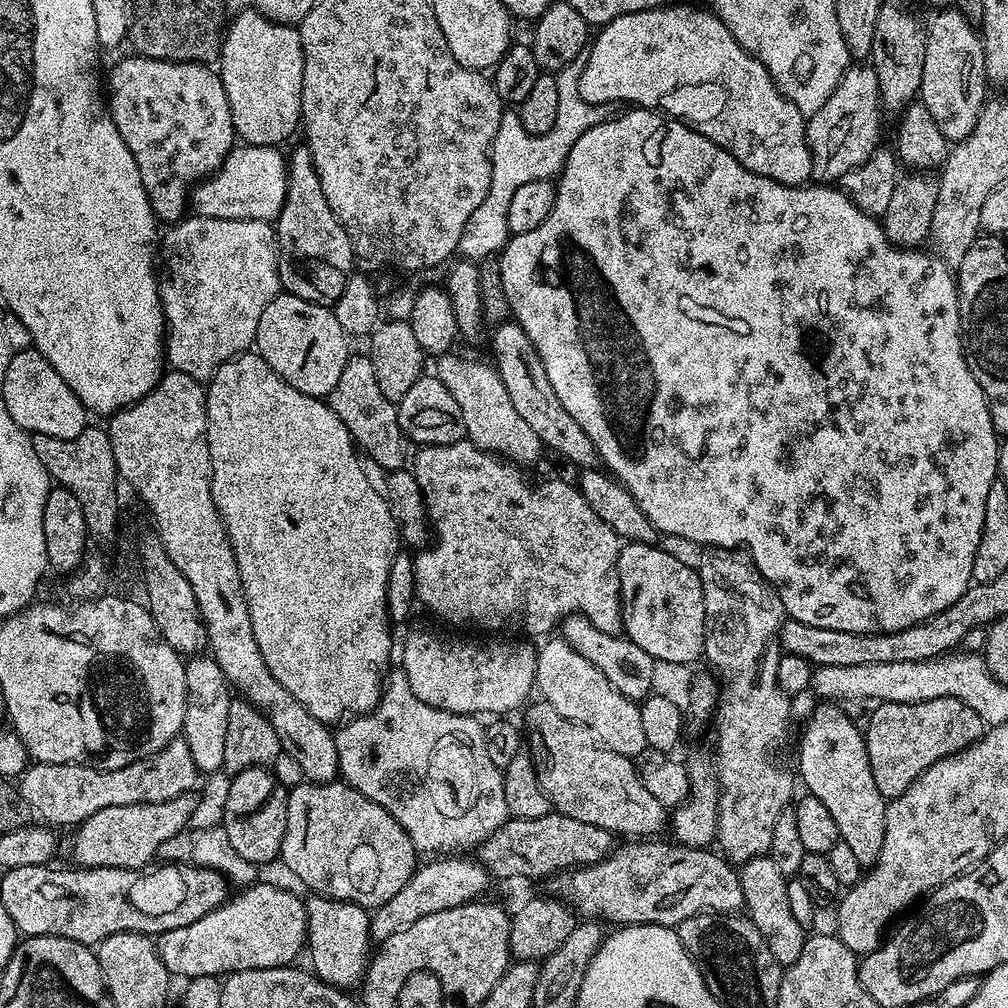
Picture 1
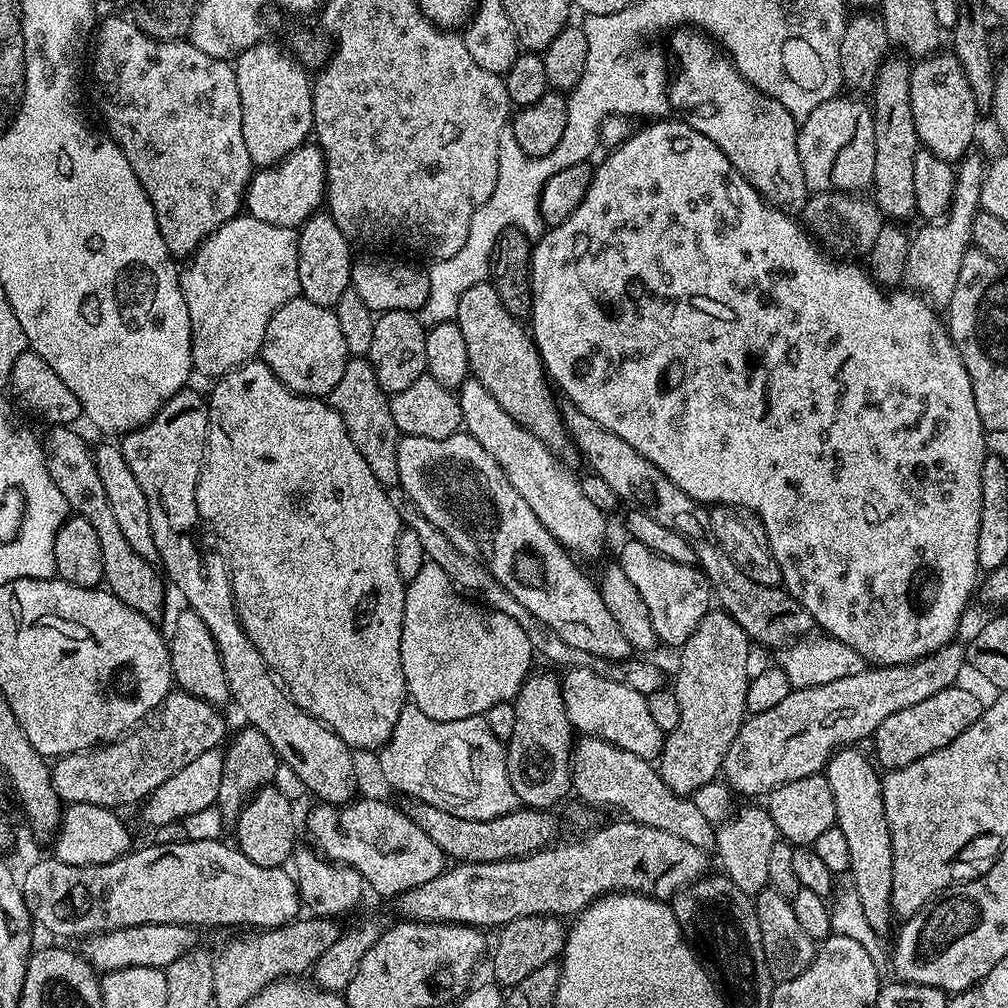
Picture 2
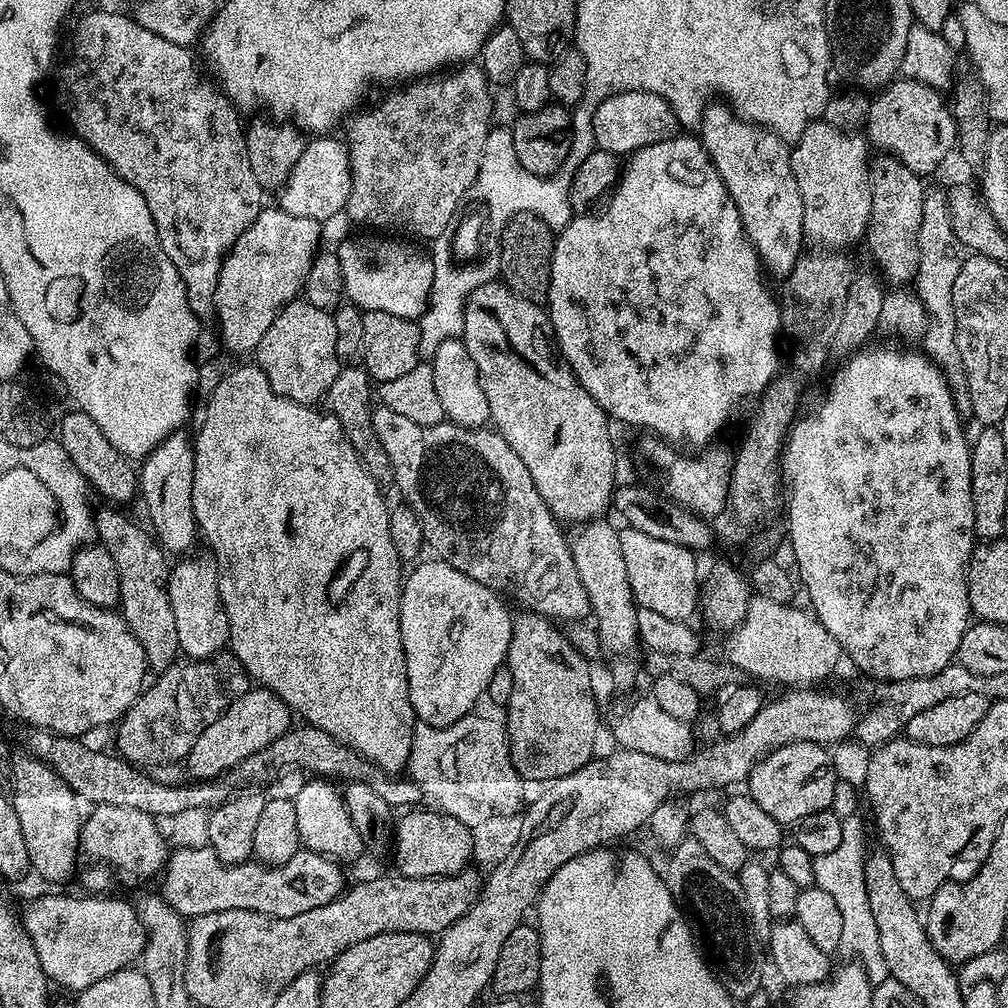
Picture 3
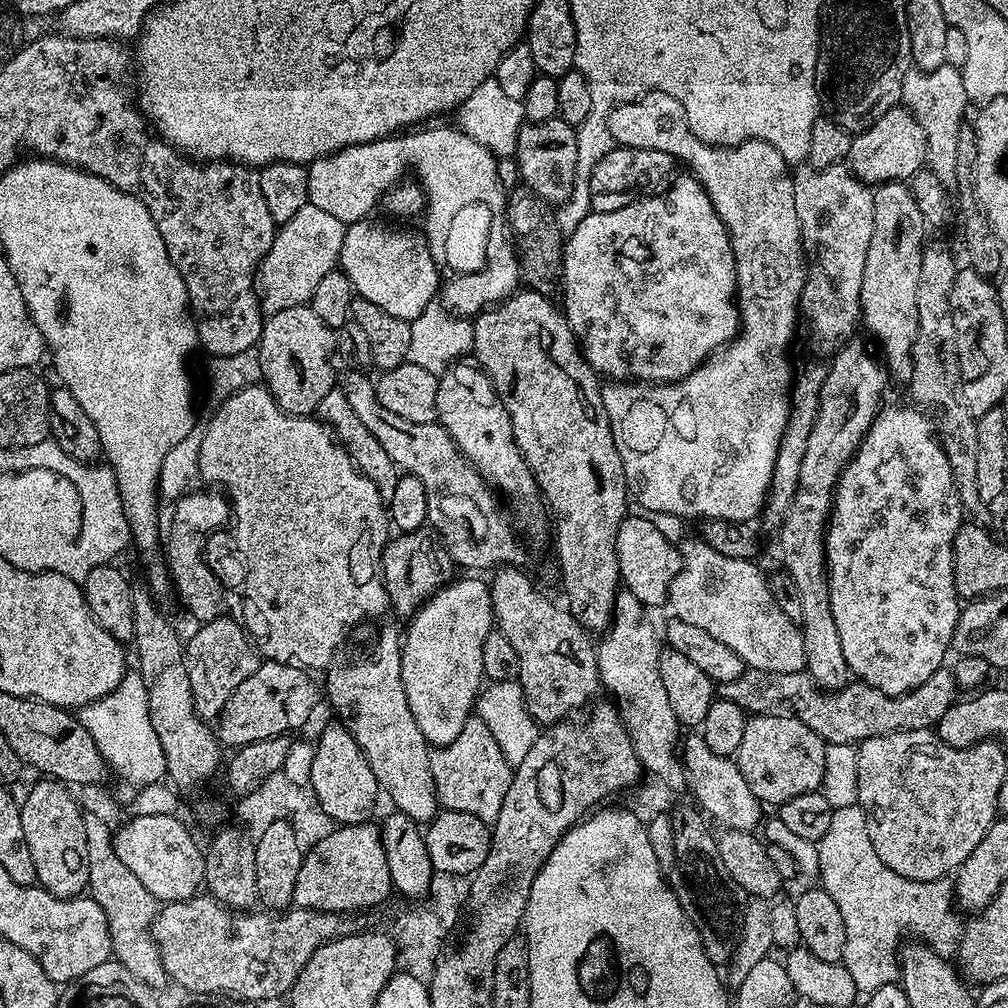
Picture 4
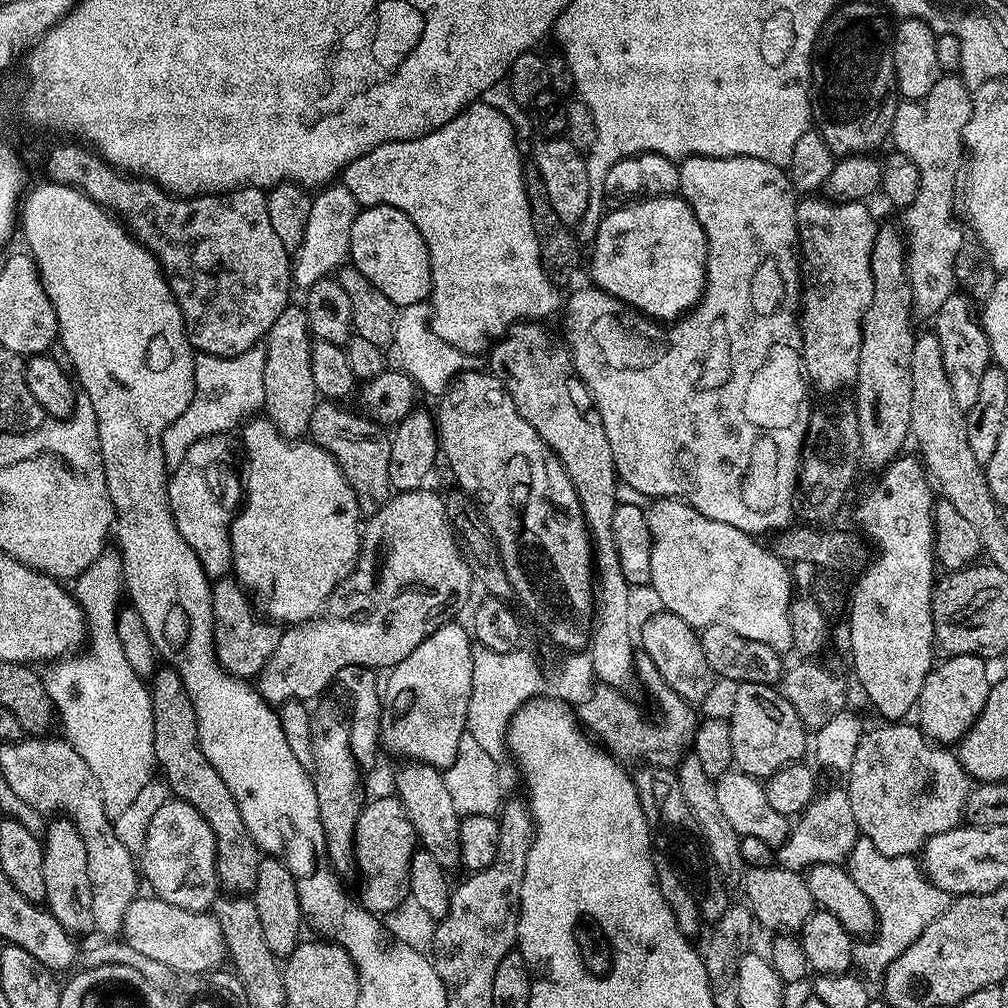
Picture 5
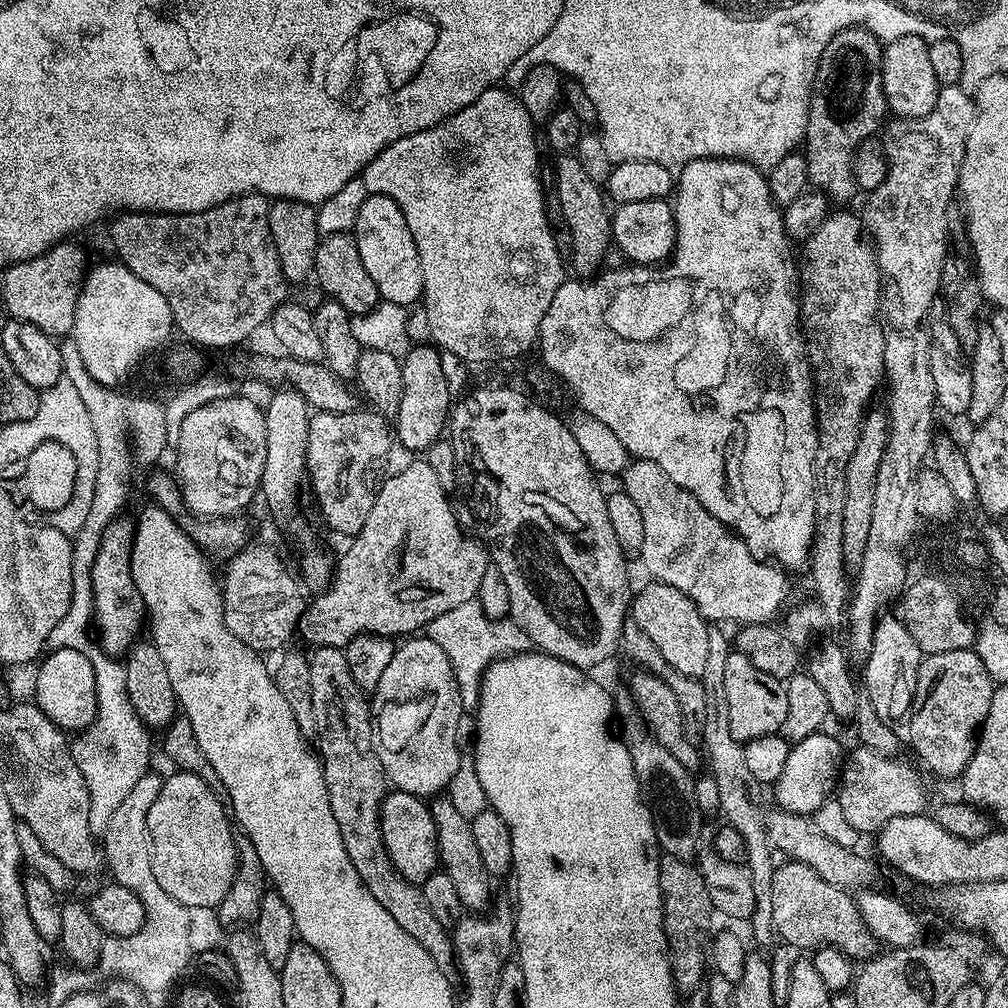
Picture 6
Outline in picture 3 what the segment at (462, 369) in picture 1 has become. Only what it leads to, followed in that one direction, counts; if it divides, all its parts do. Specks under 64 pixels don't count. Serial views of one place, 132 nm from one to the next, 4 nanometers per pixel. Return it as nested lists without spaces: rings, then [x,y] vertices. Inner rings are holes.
[[[607,519],[591,521],[579,529],[580,532],[570,540],[574,566],[578,566],[578,578],[582,578],[582,586],[586,586],[586,594],[590,598],[591,615],[597,616],[594,629],[600,636],[600,646],[607,652],[632,652],[641,643],[638,634],[638,605],[630,590],[630,577],[626,575],[626,562],[622,559],[622,542],[620,532],[607,524]]]

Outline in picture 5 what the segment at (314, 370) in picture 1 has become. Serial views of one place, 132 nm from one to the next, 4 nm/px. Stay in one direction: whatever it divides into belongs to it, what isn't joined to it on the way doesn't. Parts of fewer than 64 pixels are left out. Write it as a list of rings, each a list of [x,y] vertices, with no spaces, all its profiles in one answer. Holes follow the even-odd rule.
[[[300,306],[284,308],[266,337],[265,398],[262,408],[267,419],[284,436],[303,437],[310,426],[310,414],[314,414],[314,406],[318,403],[314,374],[310,370],[313,343],[308,319]]]

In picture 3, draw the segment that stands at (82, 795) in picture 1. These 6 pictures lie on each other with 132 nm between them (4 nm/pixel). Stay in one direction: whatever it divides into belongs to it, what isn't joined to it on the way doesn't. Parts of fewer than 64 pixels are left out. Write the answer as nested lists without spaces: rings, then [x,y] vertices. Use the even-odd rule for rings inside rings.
[[[225,650],[209,660],[185,659],[179,666],[173,666],[167,672],[157,675],[156,681],[149,683],[140,697],[133,702],[131,708],[124,713],[119,721],[116,732],[116,748],[123,759],[135,766],[163,766],[165,764],[175,764],[183,761],[187,757],[190,746],[214,722],[227,708],[233,704],[242,694],[250,690],[250,677],[245,672],[243,666],[238,662],[238,658],[233,656],[231,651]]]

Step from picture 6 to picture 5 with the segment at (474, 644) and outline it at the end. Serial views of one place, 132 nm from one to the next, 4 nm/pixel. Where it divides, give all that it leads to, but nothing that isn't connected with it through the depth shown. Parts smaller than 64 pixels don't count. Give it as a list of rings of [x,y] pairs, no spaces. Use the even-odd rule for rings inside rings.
[[[479,646],[473,647],[472,685],[470,706],[466,710],[466,735],[478,741],[478,747],[486,750],[497,762],[509,755],[508,727],[512,716],[523,704],[537,699],[545,691],[546,678],[540,674],[536,660],[525,650],[498,652]]]

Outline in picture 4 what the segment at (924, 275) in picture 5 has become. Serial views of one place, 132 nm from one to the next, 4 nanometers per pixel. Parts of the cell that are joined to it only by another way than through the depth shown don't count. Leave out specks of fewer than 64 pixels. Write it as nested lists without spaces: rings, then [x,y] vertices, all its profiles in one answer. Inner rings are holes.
[[[943,64],[929,72],[909,70],[902,78],[903,107],[914,114],[918,126],[926,134],[926,164],[944,183],[945,188],[957,187],[956,167],[958,166],[958,138],[961,128],[965,127],[964,111],[970,107],[966,86],[962,82],[959,68]]]

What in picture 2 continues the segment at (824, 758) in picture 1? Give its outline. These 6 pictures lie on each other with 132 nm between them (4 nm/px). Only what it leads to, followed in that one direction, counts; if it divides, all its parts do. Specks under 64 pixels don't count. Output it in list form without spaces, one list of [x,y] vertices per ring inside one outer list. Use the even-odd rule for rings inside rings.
[[[847,746],[833,752],[827,762],[826,775],[830,782],[830,794],[834,798],[835,827],[842,830],[850,846],[848,872],[852,876],[851,887],[862,904],[862,912],[866,914],[870,926],[879,934],[884,934],[894,921],[894,850],[882,802],[881,773],[877,765],[869,757],[868,761],[858,749],[856,746]]]

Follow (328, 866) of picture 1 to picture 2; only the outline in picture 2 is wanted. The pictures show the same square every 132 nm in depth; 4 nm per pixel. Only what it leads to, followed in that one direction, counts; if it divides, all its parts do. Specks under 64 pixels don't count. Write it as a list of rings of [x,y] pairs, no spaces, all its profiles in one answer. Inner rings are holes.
[[[353,799],[347,804],[317,803],[308,816],[311,843],[327,859],[348,864],[362,874],[365,885],[380,896],[395,898],[411,888],[438,878],[446,870],[446,857],[399,807],[384,800]]]

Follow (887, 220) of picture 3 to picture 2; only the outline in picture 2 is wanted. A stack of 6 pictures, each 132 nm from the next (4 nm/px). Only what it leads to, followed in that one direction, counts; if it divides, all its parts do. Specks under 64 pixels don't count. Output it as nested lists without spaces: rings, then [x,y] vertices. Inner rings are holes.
[[[904,58],[892,59],[885,59],[884,65],[878,70],[876,86],[870,96],[874,118],[874,178],[870,192],[873,192],[874,202],[889,221],[904,222],[908,215],[916,212],[914,158],[922,145],[914,130],[914,116],[910,110],[912,64]]]

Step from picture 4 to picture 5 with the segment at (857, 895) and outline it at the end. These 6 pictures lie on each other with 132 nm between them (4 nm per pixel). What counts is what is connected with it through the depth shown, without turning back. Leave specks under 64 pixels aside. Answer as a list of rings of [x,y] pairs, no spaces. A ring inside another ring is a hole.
[[[860,836],[855,842],[846,867],[851,880],[869,898],[877,922],[873,937],[853,945],[853,961],[865,977],[879,979],[883,977],[890,962],[908,949],[921,936],[922,931],[948,909],[952,898],[941,887],[929,882],[915,857],[882,854],[874,842],[865,836]]]

